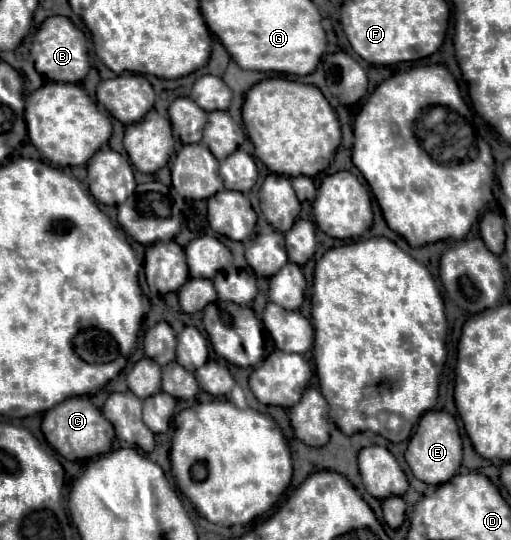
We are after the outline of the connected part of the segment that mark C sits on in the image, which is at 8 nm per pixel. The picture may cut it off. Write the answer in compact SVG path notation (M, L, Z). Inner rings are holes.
M70 397L52 407L50 411L46 411L42 421L42 433L46 441L68 461L104 455L110 451L114 439L114 427L108 419L104 419L100 409L90 403L88 397Z

